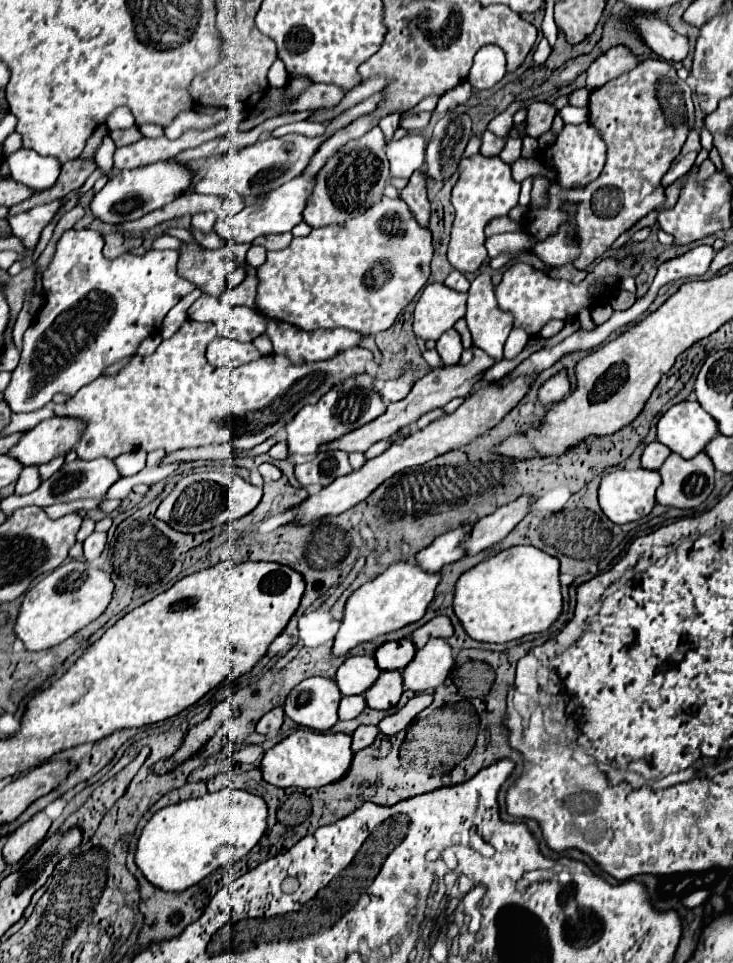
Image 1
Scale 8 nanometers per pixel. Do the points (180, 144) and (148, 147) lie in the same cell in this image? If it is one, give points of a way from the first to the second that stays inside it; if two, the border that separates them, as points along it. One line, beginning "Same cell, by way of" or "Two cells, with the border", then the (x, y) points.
Same cell, by way of (164, 152)

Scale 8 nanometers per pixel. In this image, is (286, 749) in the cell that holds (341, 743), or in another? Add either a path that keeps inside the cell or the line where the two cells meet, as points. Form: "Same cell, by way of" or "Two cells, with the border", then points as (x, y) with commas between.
Same cell, by way of (299, 756)

